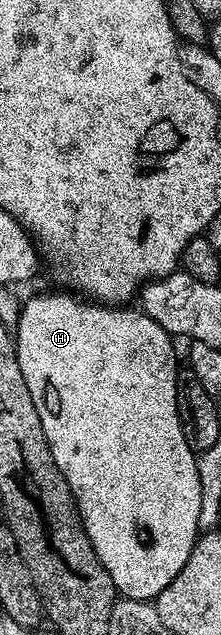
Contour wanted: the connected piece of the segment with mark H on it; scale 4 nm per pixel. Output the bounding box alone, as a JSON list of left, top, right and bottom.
[16,293,202,601]

